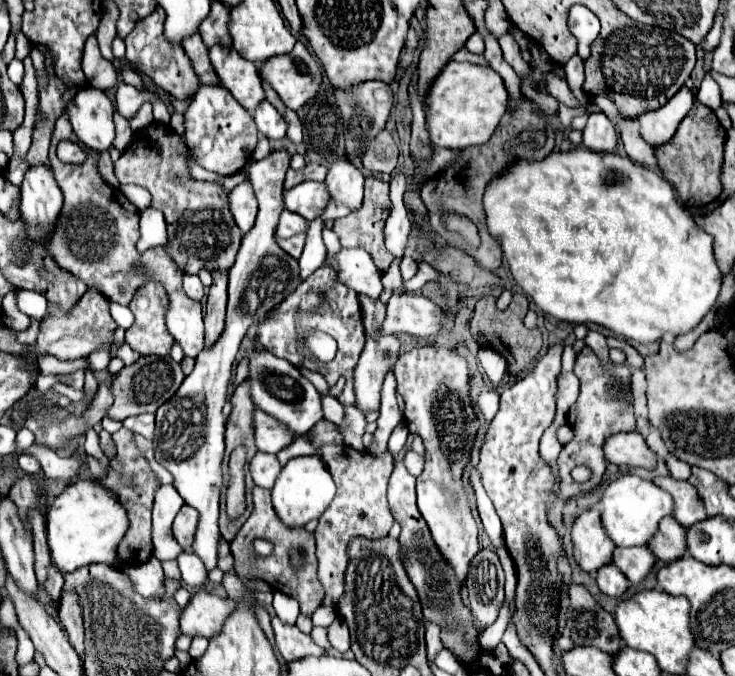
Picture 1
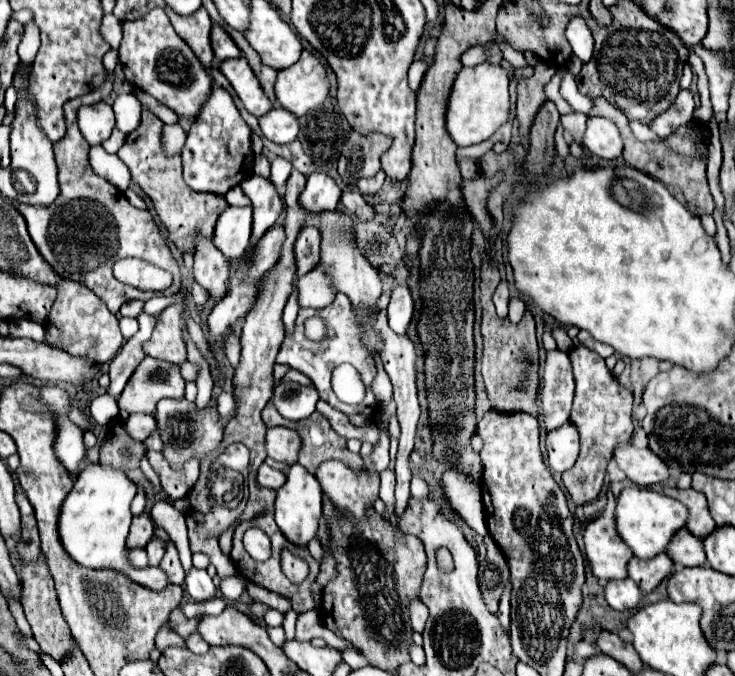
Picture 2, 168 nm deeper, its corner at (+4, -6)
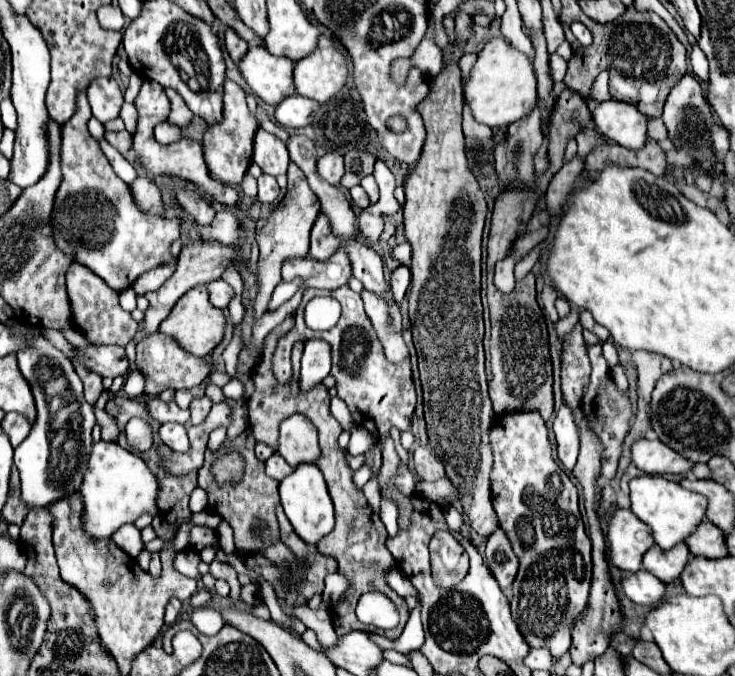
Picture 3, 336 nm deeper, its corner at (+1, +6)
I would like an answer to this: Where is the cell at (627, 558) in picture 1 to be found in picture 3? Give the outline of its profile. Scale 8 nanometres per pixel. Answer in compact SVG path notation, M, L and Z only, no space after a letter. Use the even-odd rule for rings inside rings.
M677 544L671 550L661 550L659 546L653 546L643 558L643 568L655 574L665 584L669 584L681 576L689 558L691 558L691 552L687 544Z

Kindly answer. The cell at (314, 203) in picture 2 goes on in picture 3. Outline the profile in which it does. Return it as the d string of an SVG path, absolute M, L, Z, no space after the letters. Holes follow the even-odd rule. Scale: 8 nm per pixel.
M327 152L325 156L319 158L317 162L317 170L319 174L333 186L339 184L343 172L345 172L345 166L343 166L343 156L339 152Z

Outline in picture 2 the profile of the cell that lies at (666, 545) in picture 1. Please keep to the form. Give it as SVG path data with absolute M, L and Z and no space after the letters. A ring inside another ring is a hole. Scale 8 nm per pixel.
M680 528L680 532L672 536L666 554L676 566L702 566L706 562L706 554L700 544L702 540L692 536L686 528Z

